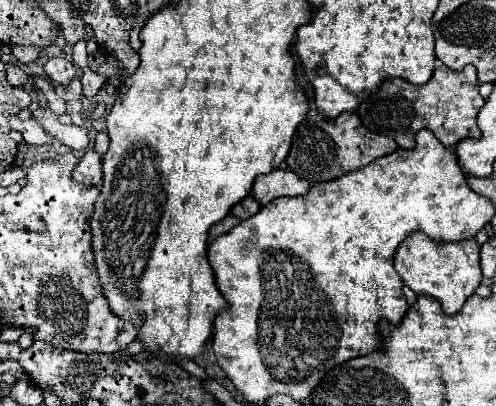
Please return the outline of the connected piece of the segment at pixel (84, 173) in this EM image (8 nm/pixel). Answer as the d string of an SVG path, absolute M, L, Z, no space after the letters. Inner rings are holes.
M87 151L71 173L73 173L73 181L81 185L99 187L101 185L101 153Z

